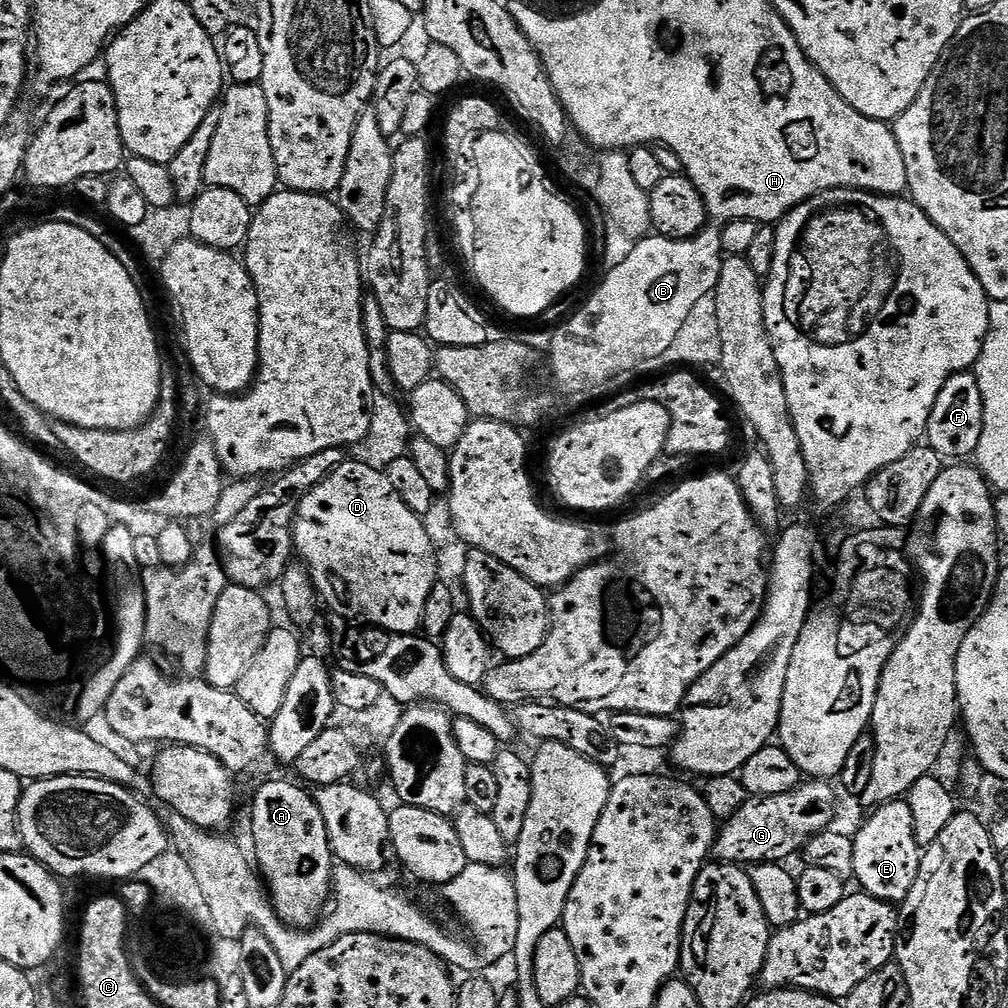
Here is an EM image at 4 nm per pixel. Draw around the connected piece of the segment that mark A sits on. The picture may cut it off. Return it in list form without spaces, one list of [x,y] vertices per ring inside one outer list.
[[[268,780],[257,790],[256,797],[252,800],[252,840],[256,843],[254,860],[270,893],[273,908],[292,929],[307,930],[321,919],[325,911],[324,903],[329,903],[330,893],[333,891],[334,855],[322,810],[313,800],[313,793],[307,787],[296,784],[291,784],[288,780]]]

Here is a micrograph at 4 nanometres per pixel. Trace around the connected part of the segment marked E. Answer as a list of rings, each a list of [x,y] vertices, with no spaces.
[[[905,799],[891,800],[873,809],[853,837],[855,881],[867,895],[891,904],[903,903],[920,869],[922,850],[914,834],[914,818]]]

